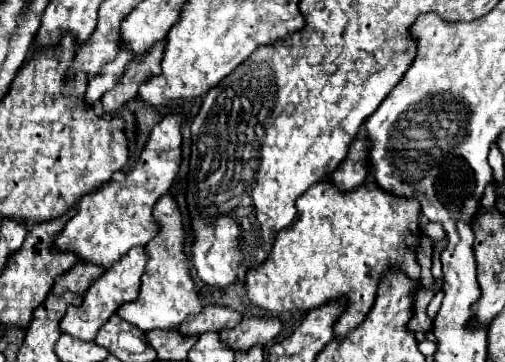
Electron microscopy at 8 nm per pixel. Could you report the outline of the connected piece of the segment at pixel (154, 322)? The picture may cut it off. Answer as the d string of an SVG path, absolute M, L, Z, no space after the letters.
M171 192L163 194L155 208L153 208L155 220L161 224L159 234L145 246L149 254L149 262L145 268L145 274L141 278L141 290L137 300L123 304L117 314L131 322L133 326L141 328L143 332L155 330L155 328L171 328L179 326L189 314L197 314L203 308L203 302L199 298L199 292L195 288L195 282L191 278L189 266L187 266L187 256L185 256L185 230L183 230L183 220L181 220L181 210Z

